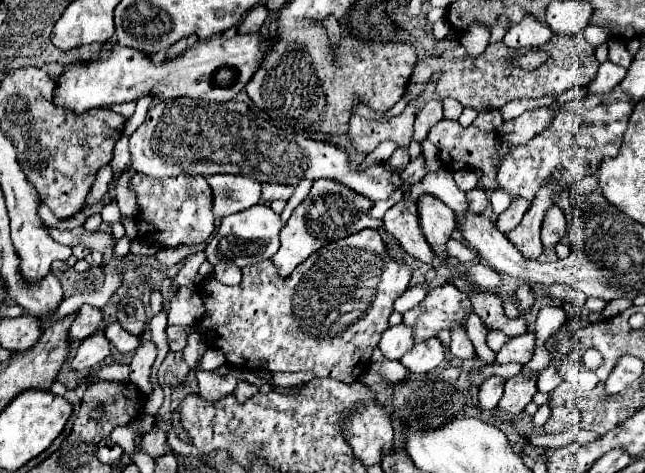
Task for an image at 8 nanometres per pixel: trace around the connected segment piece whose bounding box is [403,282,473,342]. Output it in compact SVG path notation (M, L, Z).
M445 282L431 288L419 306L403 314L403 324L415 332L415 342L429 340L441 330L453 330L455 326L467 328L467 316L473 312L469 296L461 294L453 284Z

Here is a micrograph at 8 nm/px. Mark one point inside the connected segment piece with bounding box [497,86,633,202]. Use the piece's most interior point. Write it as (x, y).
(583, 132)

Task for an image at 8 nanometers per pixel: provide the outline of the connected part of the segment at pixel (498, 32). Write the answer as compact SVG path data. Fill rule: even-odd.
M497 16L493 28L491 28L491 42L499 42L503 40L503 36L509 32L511 24L509 24L509 18L507 16Z

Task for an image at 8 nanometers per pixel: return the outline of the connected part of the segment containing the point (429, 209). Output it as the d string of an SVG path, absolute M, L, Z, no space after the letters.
M423 196L417 202L423 234L435 256L447 258L447 240L455 230L455 212L433 196Z

